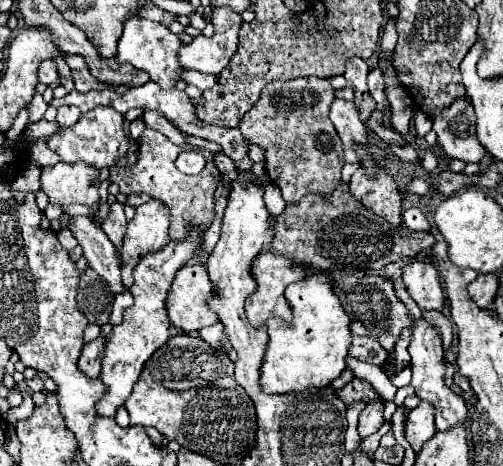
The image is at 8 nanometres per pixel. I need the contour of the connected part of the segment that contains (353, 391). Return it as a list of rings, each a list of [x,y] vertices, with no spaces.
[[[353,379],[351,385],[347,383],[347,387],[343,387],[343,391],[335,391],[345,403],[353,403],[353,401],[373,401],[375,397],[379,397],[375,393],[375,389],[361,379]]]

